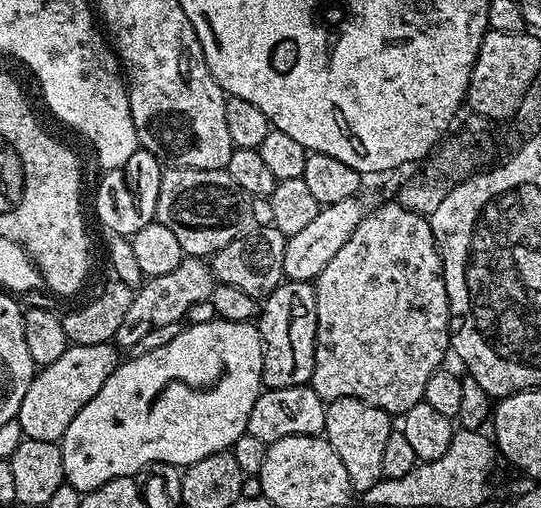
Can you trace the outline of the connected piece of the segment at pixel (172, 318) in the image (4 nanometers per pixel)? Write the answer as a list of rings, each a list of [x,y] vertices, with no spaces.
[[[192,256],[182,257],[179,268],[167,272],[164,276],[155,276],[148,279],[134,293],[131,300],[131,308],[119,323],[119,332],[115,342],[118,347],[137,346],[148,334],[161,330],[164,326],[176,327],[181,317],[188,310],[193,310],[197,305],[208,303],[209,295],[215,285],[213,271],[210,263],[205,258],[194,258]]]

